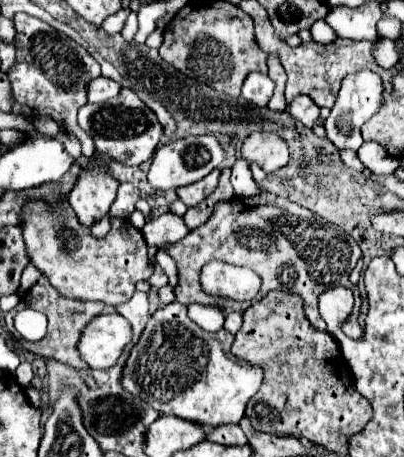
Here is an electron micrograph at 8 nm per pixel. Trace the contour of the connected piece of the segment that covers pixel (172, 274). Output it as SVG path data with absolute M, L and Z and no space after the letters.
M157 252L157 264L169 276L169 286L175 286L177 284L177 268L175 268L175 262L169 258L169 254L167 252Z

